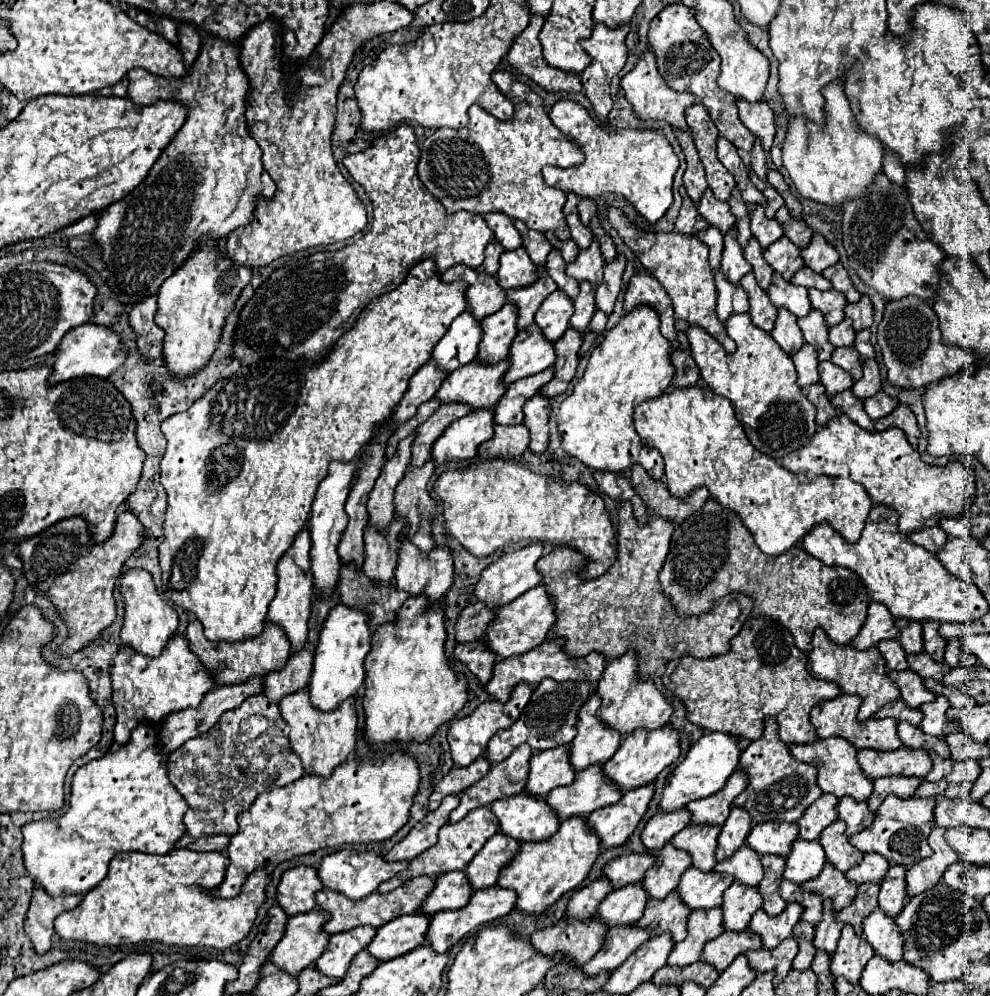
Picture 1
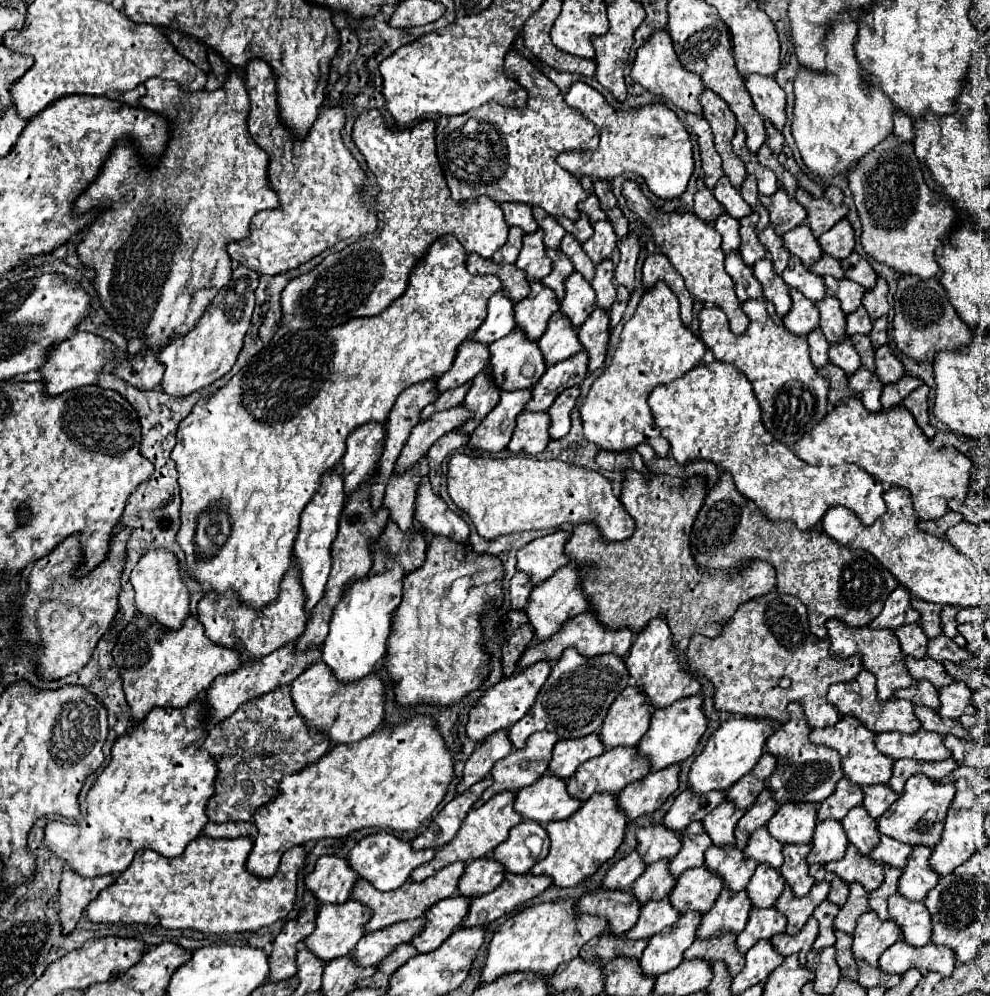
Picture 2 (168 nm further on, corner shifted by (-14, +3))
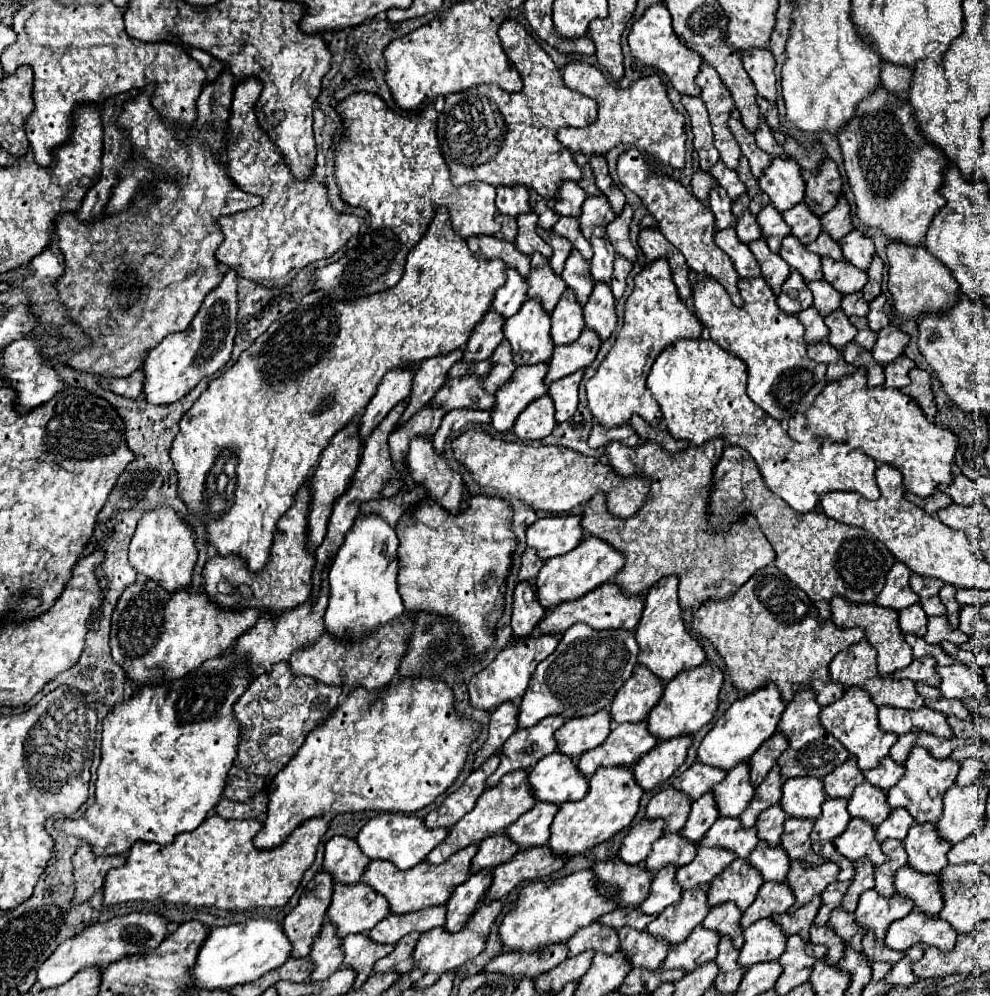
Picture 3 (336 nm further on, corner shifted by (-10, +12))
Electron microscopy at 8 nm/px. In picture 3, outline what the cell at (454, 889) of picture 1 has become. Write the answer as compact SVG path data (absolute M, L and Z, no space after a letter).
M504 834L486 838L480 842L478 852L472 858L472 872L492 870L492 868L504 864L506 860L510 860L516 852L518 852L518 846L514 846L514 842L510 842Z

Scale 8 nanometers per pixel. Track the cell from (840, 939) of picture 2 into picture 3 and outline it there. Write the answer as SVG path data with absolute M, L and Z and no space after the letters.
M834 908L832 914L830 914L830 920L828 920L828 926L844 940L846 946L852 946L856 950L862 950L862 928L858 928L854 924L854 914L850 912L844 912L842 908Z

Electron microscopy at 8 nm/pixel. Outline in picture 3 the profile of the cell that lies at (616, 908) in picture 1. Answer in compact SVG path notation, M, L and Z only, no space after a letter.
M680 832L664 834L662 838L658 838L658 842L654 842L652 852L646 858L646 870L658 872L668 864L672 864L674 868L682 868L694 860L694 852L696 852L696 846L686 844Z

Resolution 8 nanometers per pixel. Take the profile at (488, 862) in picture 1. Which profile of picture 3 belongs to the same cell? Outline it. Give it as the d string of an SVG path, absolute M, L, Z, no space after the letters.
M536 804L532 810L528 810L524 816L518 818L512 826L506 828L506 836L524 848L544 846L550 838L550 824L554 820L554 814L558 812L556 804Z

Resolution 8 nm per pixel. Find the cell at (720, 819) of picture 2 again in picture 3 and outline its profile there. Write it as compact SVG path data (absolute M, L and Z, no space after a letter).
M746 764L742 768L734 768L734 772L728 772L726 780L714 786L712 792L718 814L724 818L726 816L738 818L754 796L754 786L750 784L750 774L746 772Z

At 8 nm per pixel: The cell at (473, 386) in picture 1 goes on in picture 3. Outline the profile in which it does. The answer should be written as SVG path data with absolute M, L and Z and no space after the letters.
M526 300L520 312L506 318L504 336L518 360L516 364L540 364L548 362L552 356L554 344L550 344L550 314L542 312L538 300Z

